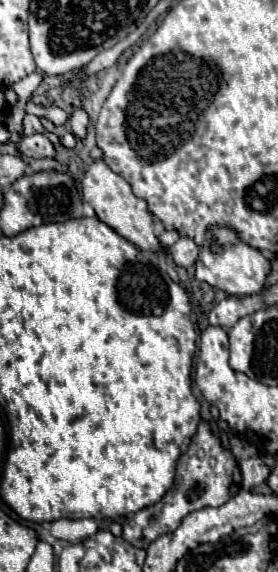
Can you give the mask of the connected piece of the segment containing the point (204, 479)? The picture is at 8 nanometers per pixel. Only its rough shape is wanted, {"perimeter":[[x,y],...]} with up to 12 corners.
{"perimeter":[[201,423],[171,489],[137,511],[121,537],[147,549],[185,515],[221,507],[241,471]]}

